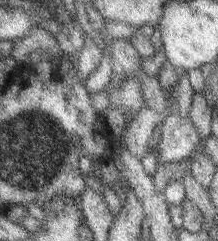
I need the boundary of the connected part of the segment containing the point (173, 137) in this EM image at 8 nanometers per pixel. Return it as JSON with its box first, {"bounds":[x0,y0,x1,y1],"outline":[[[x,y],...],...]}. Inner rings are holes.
{"bounds":[155,109,200,165],"outline":[[[172,109],[158,127],[162,131],[162,138],[155,149],[158,165],[181,162],[191,157],[200,138],[190,120],[182,118],[177,109]]]}

